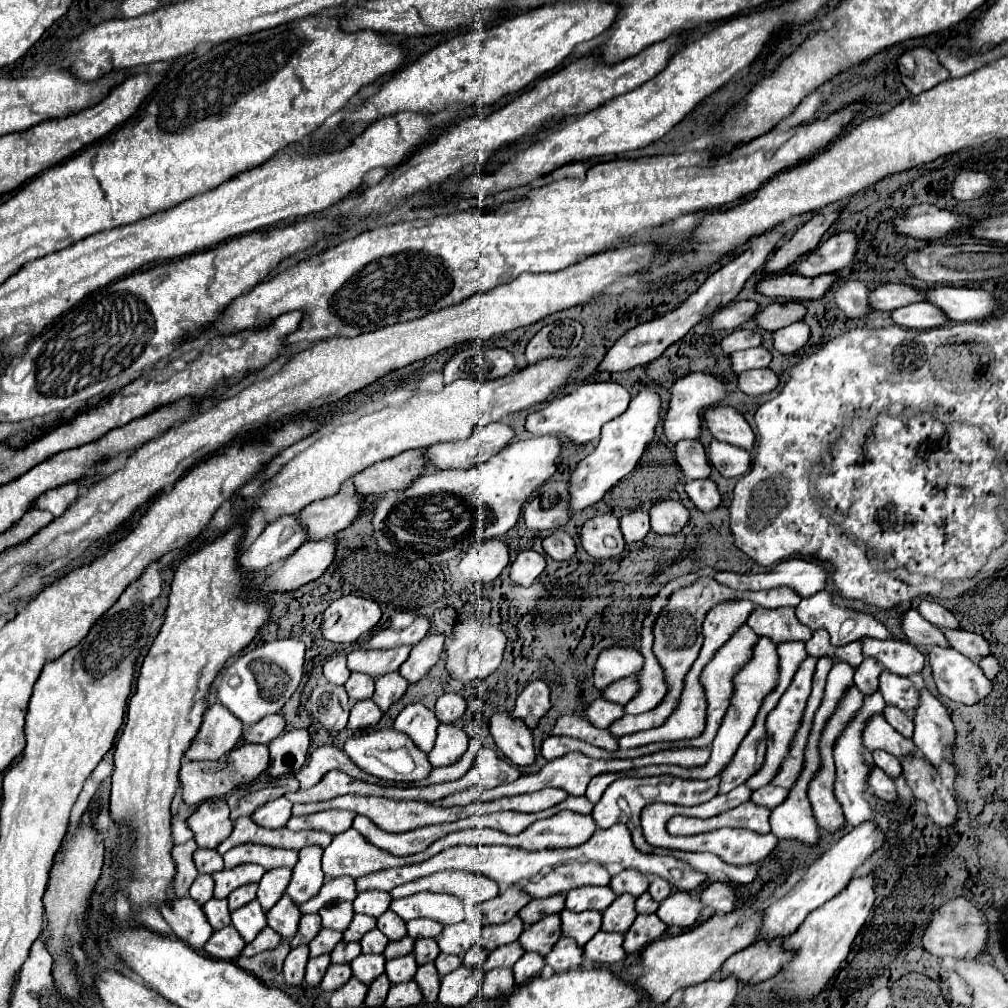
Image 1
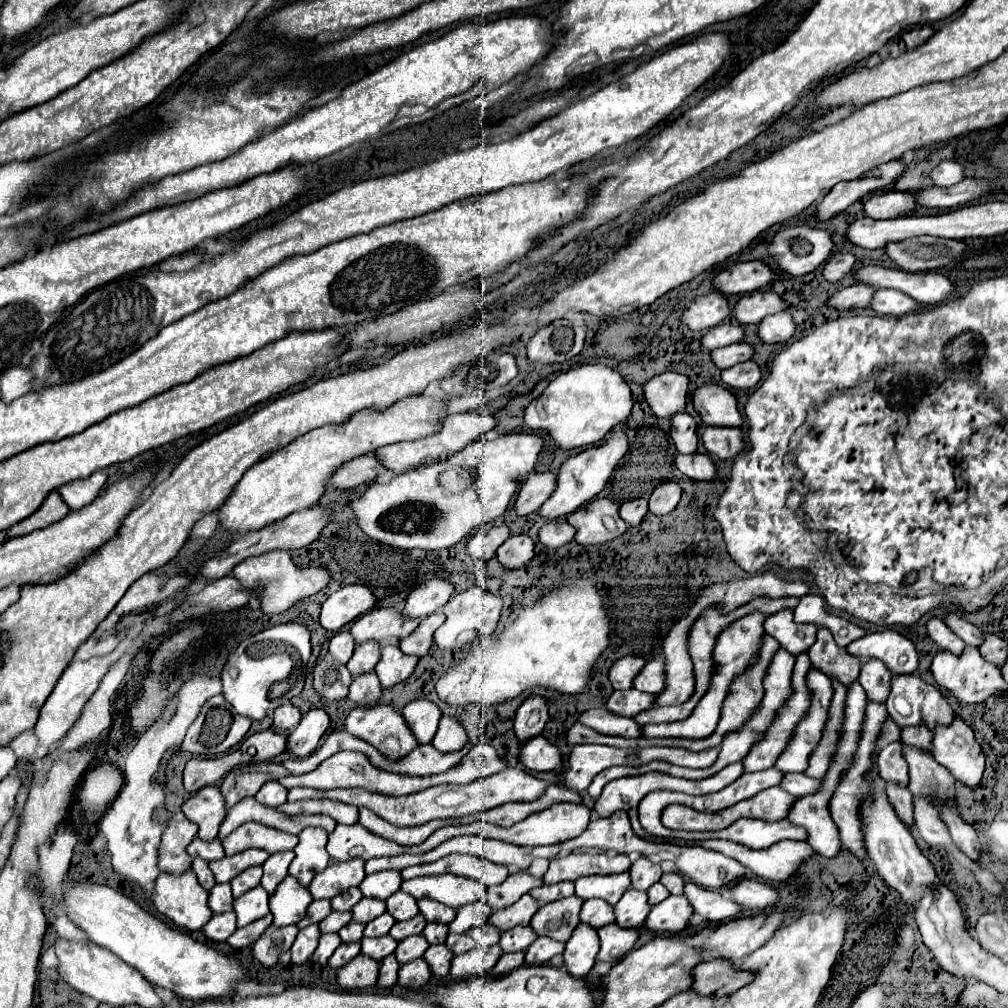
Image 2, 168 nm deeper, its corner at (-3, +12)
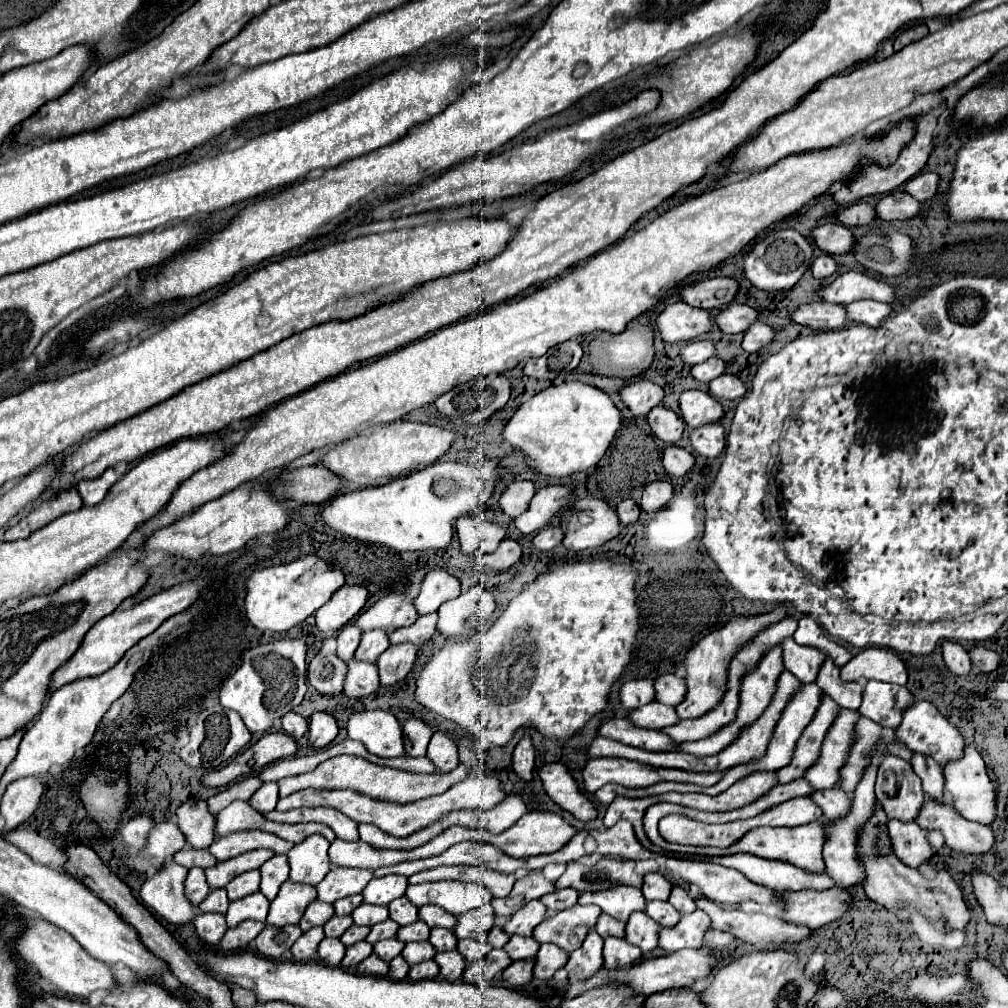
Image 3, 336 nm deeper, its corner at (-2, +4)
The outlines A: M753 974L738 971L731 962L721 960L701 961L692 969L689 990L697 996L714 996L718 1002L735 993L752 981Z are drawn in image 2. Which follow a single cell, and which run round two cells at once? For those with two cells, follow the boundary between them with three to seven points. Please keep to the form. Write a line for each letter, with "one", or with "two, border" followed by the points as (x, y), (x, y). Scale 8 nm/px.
A: one

